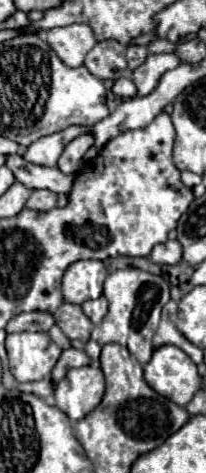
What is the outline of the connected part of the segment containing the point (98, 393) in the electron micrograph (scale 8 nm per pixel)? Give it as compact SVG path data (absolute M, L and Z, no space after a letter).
M72 368L54 388L54 404L72 420L84 418L102 402L104 374L98 368Z

